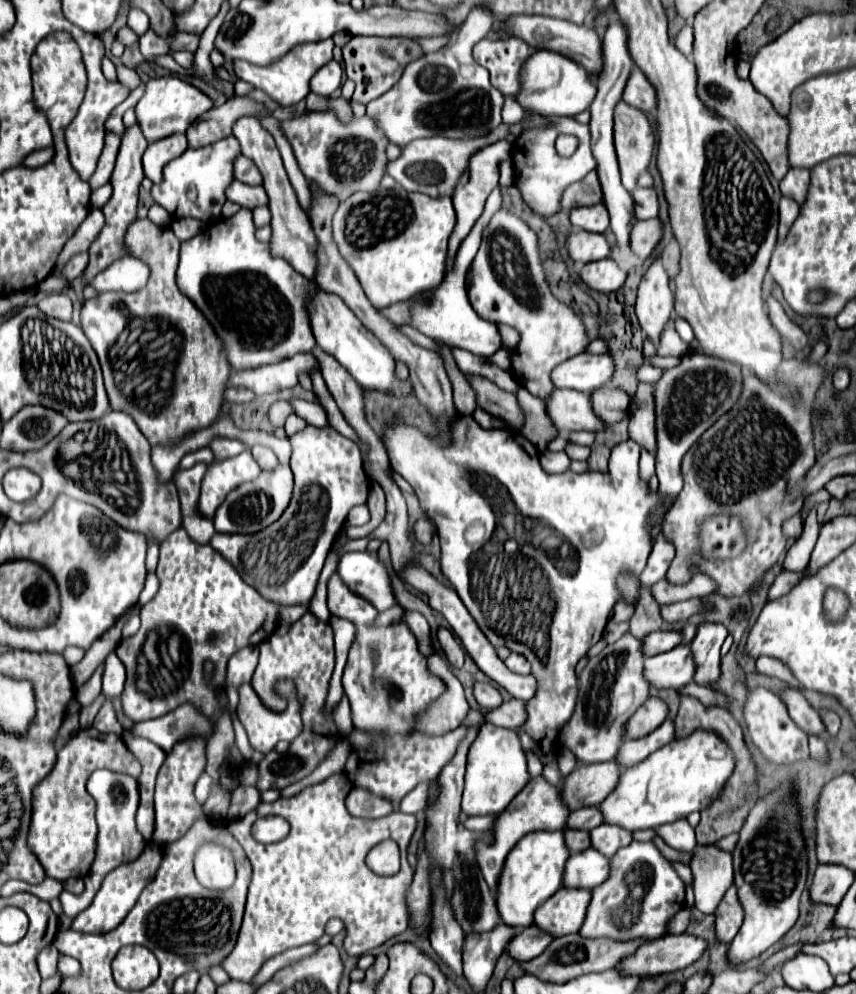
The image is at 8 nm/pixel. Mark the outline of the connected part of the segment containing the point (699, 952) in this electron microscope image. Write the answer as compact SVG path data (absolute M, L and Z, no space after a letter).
M666 934L652 942L642 944L634 956L626 958L618 966L618 970L622 970L624 974L638 974L638 976L676 972L698 962L706 950L708 942L700 936Z

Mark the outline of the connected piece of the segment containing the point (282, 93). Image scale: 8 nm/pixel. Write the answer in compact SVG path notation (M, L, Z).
M328 38L328 40L320 40L320 42L300 44L300 46L292 48L286 56L282 56L280 60L276 60L268 66L256 66L256 64L250 64L246 60L234 60L234 72L236 72L236 76L240 76L240 80L252 84L254 88L264 90L280 106L292 106L308 96L312 76L326 62L332 60L332 48L334 48L334 42L332 42L332 38Z

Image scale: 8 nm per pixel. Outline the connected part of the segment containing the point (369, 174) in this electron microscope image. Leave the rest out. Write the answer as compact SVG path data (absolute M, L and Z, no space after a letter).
M308 112L298 118L284 120L282 128L300 170L310 180L316 180L326 194L344 202L344 198L350 198L354 192L374 192L380 186L388 166L386 146L390 142L376 126L376 120L368 118L368 114L362 118L352 116L344 122L334 112Z

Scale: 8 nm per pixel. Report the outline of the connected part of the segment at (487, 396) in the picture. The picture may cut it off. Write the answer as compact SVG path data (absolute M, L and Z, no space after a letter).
M466 374L466 380L474 388L476 402L482 410L486 410L488 414L492 414L492 416L496 416L504 422L510 422L510 426L514 430L522 428L522 412L520 412L520 406L516 402L514 394L508 394L508 392L500 390L496 384L492 384L484 376Z

